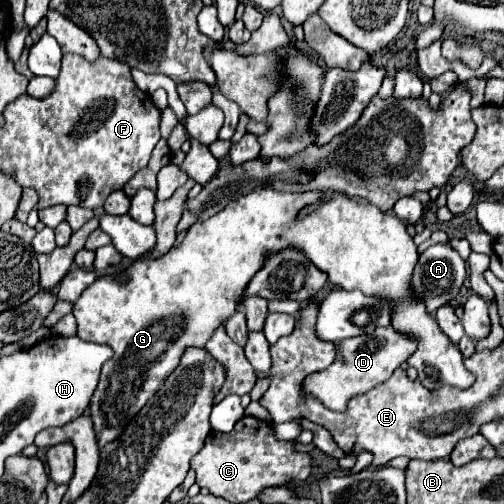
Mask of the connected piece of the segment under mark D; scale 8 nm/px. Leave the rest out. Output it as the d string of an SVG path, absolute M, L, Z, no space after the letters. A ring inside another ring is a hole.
M392 326L376 328L372 334L362 334L356 338L342 340L338 344L338 358L336 362L318 374L312 374L304 380L304 392L316 396L326 408L330 410L344 410L346 402L356 396L364 394L380 382L386 382L392 372L408 360L408 356L416 350L416 340L408 334L394 330Z

